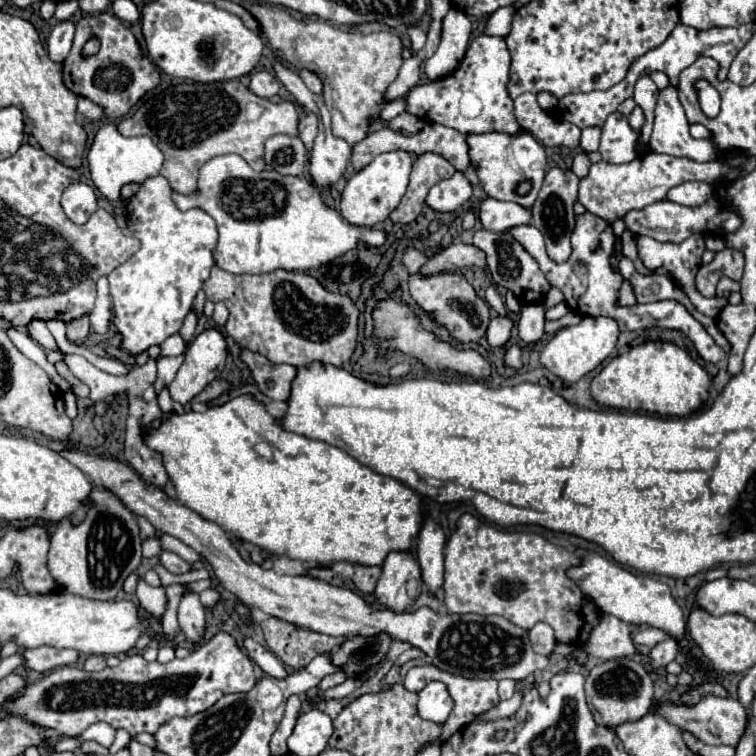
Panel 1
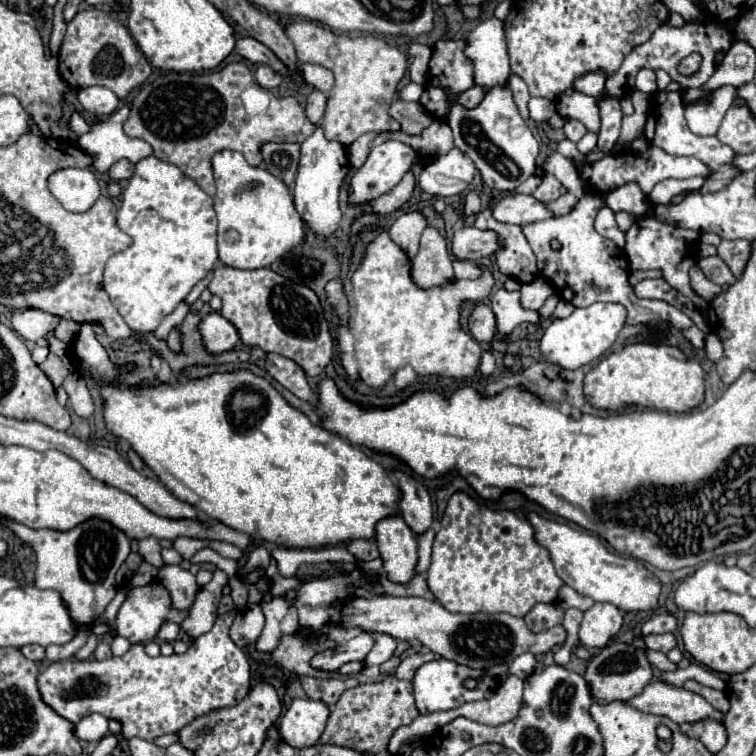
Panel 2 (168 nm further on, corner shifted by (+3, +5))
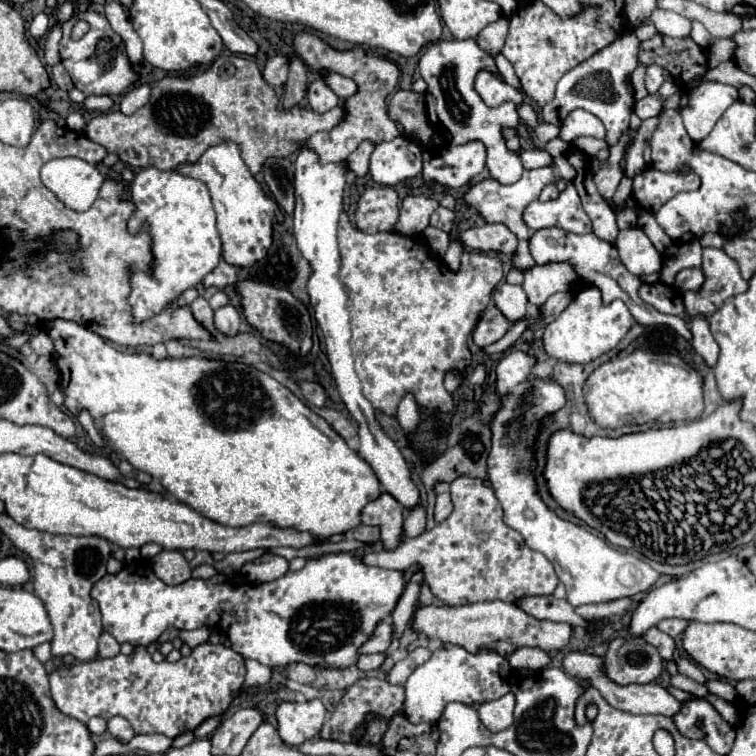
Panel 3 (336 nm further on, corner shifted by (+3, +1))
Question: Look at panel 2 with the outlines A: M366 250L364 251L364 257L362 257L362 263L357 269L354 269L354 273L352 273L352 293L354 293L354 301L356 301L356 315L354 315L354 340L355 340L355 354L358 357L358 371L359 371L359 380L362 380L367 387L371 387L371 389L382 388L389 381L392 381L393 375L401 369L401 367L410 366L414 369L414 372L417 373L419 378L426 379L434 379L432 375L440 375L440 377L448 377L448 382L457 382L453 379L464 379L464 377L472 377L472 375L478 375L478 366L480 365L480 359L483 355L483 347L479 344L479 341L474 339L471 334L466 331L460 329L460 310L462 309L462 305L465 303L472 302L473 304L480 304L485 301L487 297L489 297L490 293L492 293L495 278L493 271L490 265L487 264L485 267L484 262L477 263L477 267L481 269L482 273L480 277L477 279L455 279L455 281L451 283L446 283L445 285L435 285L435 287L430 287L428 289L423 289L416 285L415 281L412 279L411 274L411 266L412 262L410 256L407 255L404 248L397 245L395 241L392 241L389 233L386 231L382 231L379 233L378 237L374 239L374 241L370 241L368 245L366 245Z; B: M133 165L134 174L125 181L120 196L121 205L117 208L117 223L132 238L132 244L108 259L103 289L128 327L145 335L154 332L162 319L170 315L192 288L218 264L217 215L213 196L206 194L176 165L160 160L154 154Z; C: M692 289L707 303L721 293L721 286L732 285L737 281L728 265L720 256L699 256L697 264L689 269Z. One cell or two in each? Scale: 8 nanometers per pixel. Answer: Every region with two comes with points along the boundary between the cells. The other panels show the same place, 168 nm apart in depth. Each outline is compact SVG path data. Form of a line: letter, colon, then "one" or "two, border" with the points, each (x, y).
A: one
B: one
C: two, border (697, 264), (705, 276), (720, 286)

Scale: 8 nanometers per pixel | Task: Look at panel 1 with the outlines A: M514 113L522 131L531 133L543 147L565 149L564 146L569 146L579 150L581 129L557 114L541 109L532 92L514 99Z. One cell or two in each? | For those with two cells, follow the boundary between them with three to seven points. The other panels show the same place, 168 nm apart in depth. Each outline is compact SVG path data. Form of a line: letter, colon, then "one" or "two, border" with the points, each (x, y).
A: one

